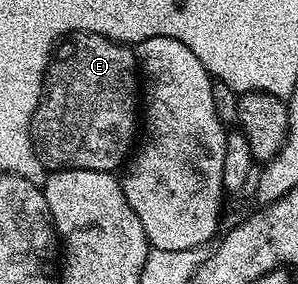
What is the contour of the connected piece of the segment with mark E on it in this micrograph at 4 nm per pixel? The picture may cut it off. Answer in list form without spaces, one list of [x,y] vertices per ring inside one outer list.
[[[93,32],[71,33],[55,49],[46,69],[40,105],[32,115],[32,149],[45,165],[56,170],[73,168],[115,173],[116,168],[125,167],[133,151],[132,135],[135,132],[137,135],[138,65],[135,51],[129,45]]]

